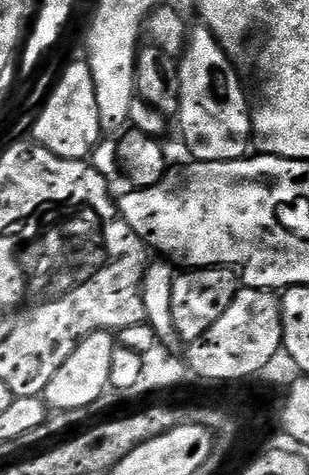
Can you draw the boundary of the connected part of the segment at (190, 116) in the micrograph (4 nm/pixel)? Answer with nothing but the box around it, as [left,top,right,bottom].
[176,27,252,163]

